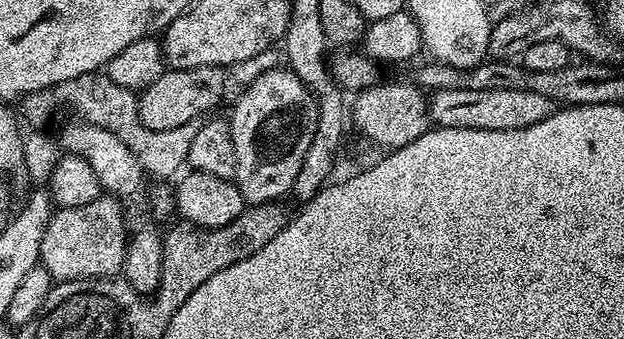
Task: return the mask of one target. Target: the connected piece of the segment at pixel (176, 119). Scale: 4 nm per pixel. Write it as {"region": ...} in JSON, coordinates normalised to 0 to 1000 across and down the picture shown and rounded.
{"region":[[[321,195],[319,201],[282,201],[261,209],[244,254],[228,263],[221,283],[224,354],[240,383],[276,383],[301,360],[329,345],[356,295],[362,271],[365,224],[356,201]]]}

